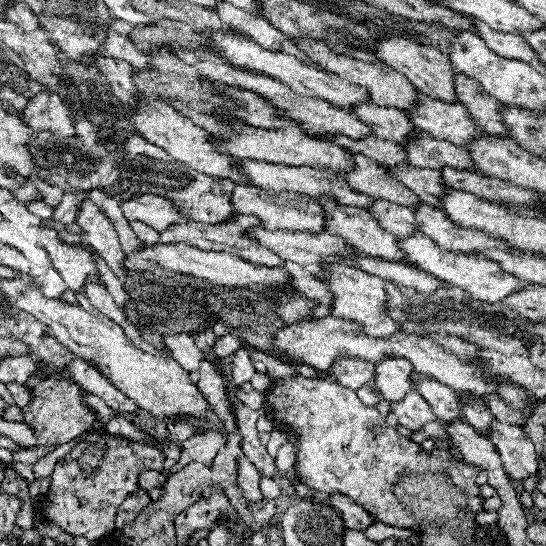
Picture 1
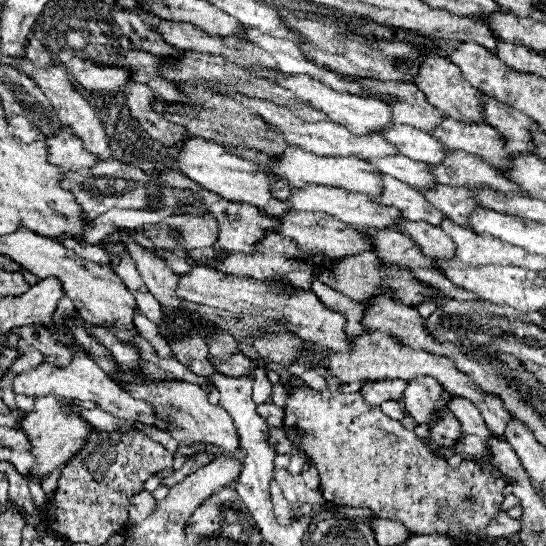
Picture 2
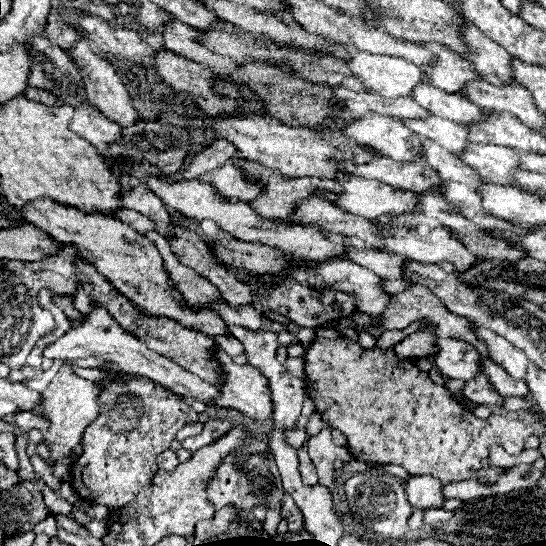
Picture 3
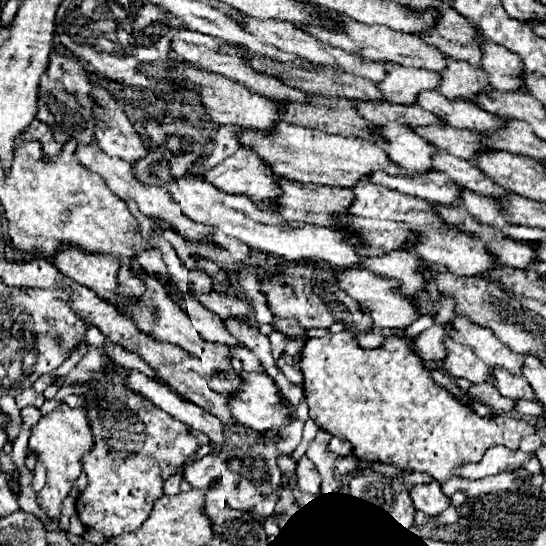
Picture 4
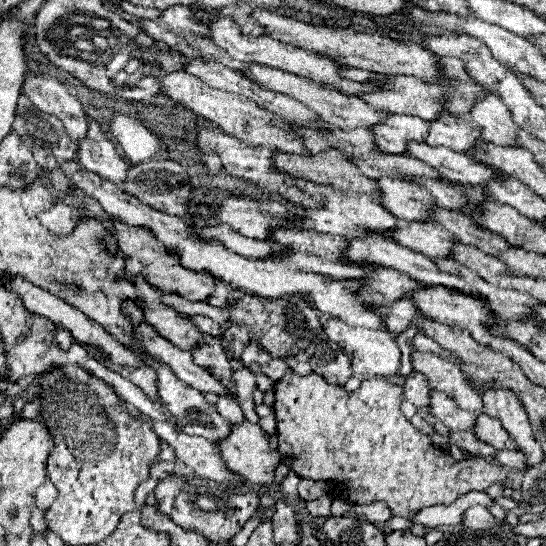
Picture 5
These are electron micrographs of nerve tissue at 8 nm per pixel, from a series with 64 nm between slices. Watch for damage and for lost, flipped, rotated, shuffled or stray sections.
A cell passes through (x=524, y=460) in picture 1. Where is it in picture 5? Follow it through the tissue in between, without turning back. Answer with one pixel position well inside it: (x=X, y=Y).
(x=504, y=406)

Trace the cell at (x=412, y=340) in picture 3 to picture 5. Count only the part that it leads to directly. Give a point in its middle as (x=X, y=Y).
(x=415, y=389)

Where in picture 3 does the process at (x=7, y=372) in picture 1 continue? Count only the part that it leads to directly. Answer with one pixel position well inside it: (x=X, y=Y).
(x=99, y=336)

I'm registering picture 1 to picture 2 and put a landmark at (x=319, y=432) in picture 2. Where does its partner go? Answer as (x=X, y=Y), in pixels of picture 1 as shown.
(x=294, y=416)

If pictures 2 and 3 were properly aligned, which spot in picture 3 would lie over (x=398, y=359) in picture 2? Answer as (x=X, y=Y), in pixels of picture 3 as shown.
(x=423, y=314)

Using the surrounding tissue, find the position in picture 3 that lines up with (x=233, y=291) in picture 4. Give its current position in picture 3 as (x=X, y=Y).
(x=233, y=289)

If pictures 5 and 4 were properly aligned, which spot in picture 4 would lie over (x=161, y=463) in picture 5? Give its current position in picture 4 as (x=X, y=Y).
(x=192, y=451)

